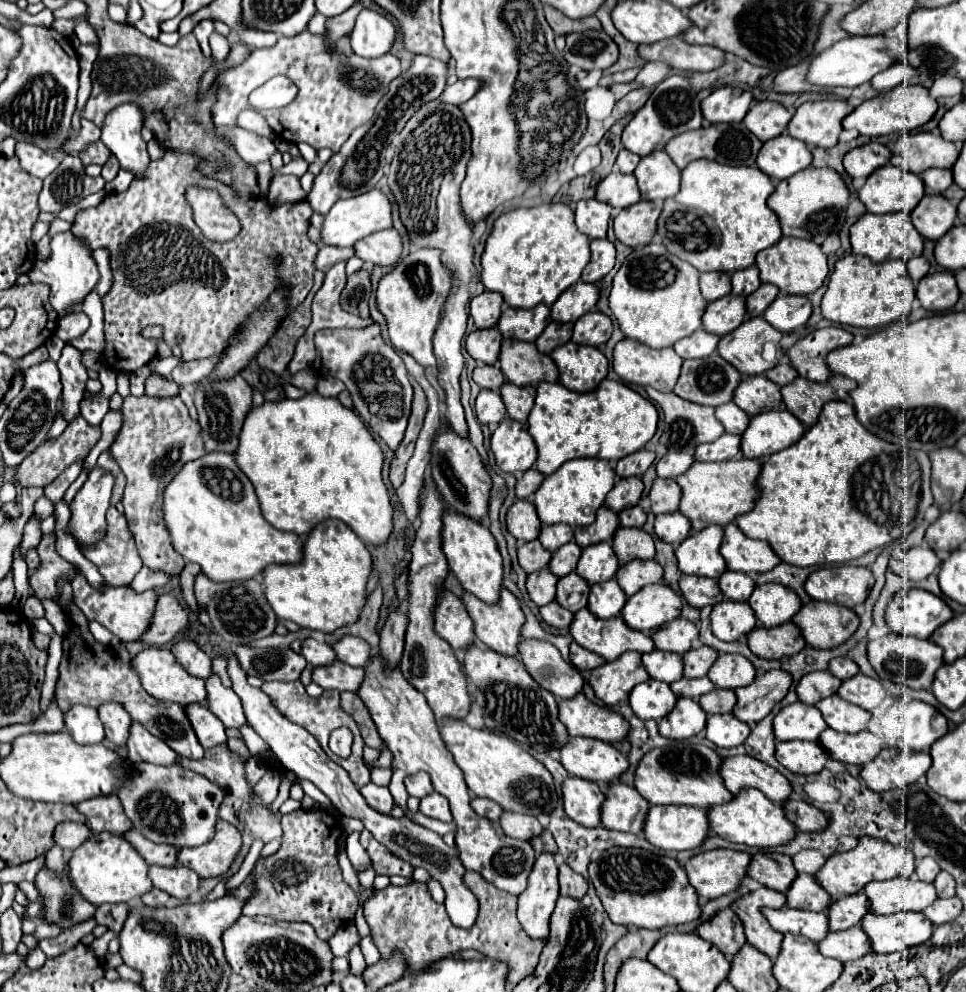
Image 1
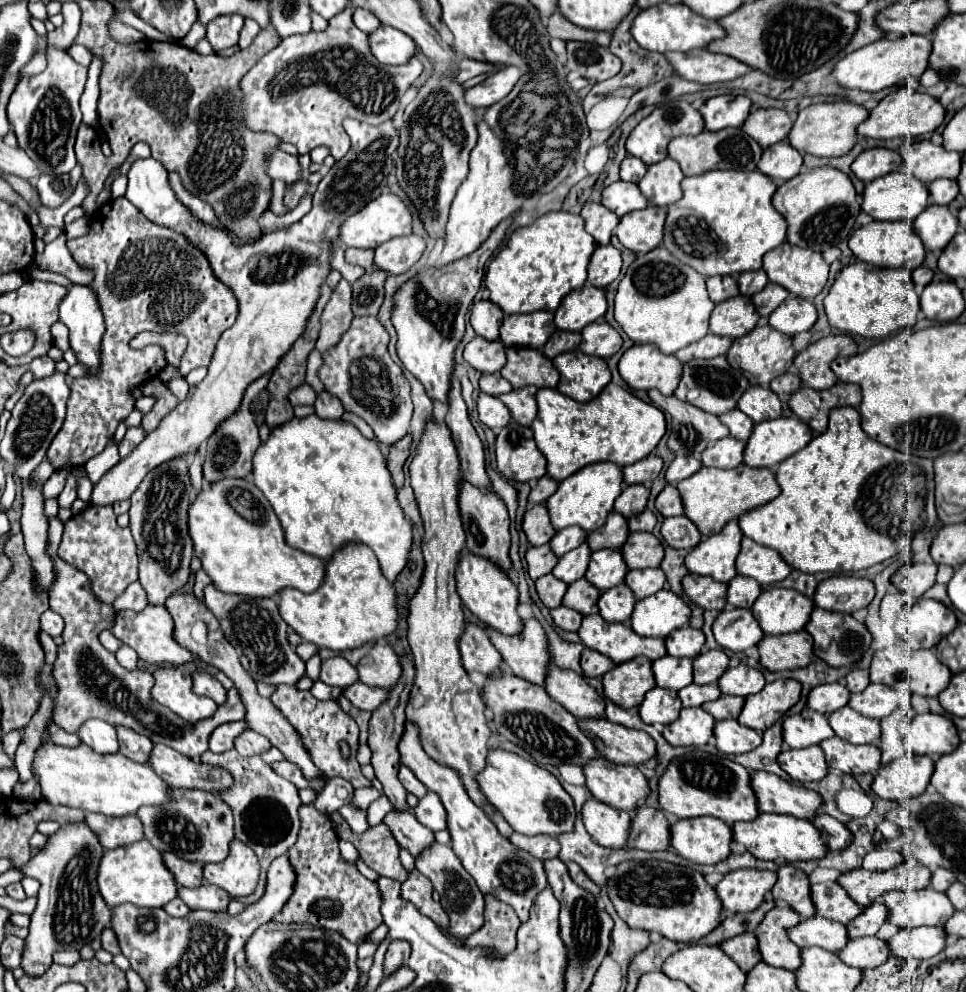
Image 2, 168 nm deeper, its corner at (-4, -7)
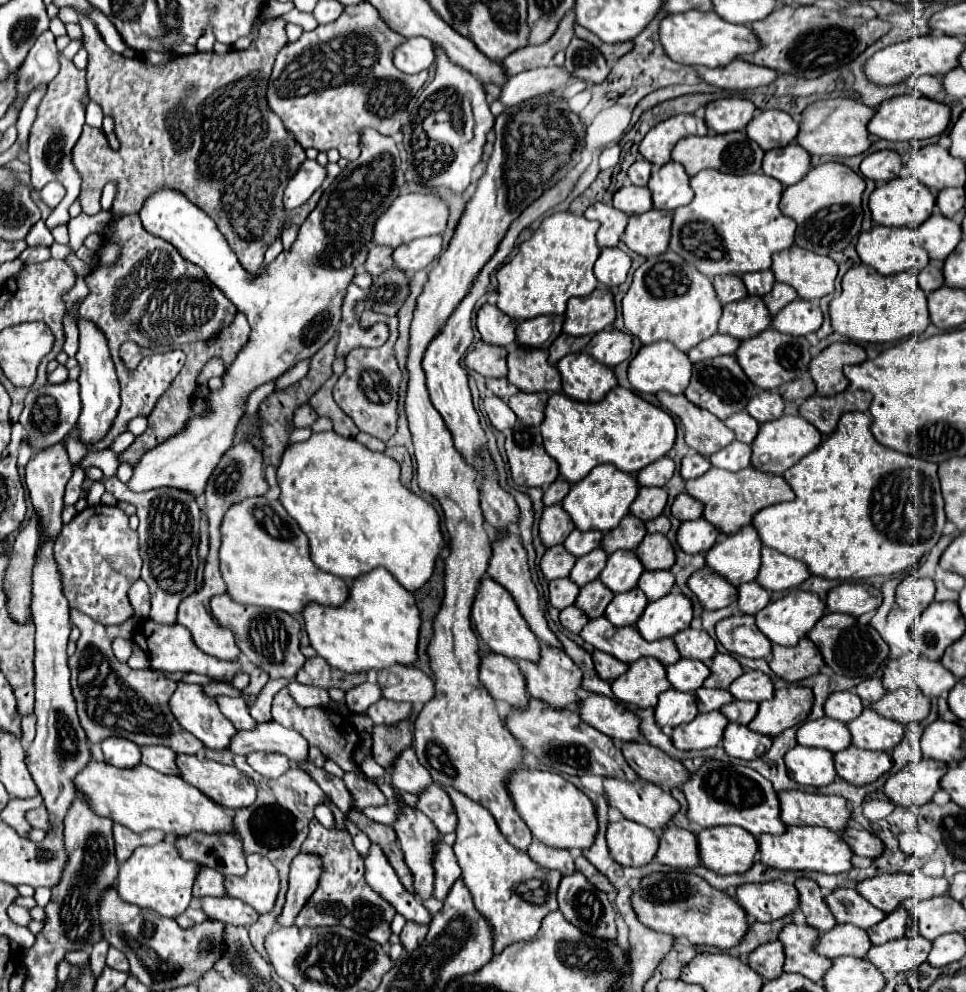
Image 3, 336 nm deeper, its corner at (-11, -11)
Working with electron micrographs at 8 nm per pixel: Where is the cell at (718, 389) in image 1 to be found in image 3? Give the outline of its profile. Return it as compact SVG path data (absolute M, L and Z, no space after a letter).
M724 355L724 357L714 357L714 359L706 359L706 361L698 361L692 367L692 379L690 385L686 387L684 395L698 407L708 409L710 413L714 413L718 419L728 419L730 415L744 411L748 401L754 395L754 385L752 381L746 377L746 373L740 369L738 361L734 355Z

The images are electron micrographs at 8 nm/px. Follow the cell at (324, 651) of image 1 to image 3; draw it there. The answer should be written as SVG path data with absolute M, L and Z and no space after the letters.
M366 681L366 683L356 685L354 689L350 689L350 693L346 693L346 705L352 713L362 713L372 703L376 703L380 697L382 697L380 687L372 681Z

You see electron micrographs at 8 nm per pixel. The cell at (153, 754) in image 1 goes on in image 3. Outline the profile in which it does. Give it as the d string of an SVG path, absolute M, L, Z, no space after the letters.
M178 755L176 765L186 783L194 785L222 807L240 809L252 805L256 799L256 787L236 767L200 759L196 755Z

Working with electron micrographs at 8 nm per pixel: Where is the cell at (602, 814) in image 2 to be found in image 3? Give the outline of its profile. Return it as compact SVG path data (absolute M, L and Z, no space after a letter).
M622 819L608 823L606 843L614 861L620 865L642 867L654 859L658 835L652 829L646 829L646 825Z

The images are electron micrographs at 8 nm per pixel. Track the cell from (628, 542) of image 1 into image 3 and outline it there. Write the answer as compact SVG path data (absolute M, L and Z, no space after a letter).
M662 533L646 535L642 543L636 547L636 555L646 571L670 569L674 565L674 549Z

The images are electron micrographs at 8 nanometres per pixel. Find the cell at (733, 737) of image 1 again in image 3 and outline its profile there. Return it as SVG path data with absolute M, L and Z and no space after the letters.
M730 723L724 729L724 749L728 755L738 759L756 759L766 753L772 745L772 739L762 733L754 733L744 725Z

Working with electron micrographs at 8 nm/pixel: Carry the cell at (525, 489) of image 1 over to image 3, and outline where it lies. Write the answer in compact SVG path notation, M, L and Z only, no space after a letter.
M556 479L554 483L550 483L550 485L544 489L544 497L542 497L544 505L558 505L558 503L566 497L568 489L570 489L570 485L568 485L564 479Z

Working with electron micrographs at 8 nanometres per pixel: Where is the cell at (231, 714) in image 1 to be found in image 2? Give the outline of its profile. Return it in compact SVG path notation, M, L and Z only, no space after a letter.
M247 729L243 737L235 739L235 749L239 751L241 757L253 757L253 755L261 755L263 751L271 749L271 743L267 737L255 733L253 729Z

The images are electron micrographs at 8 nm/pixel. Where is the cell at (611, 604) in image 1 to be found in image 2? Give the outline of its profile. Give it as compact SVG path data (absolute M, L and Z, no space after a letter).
M625 583L615 585L615 587L607 589L605 593L601 593L599 615L611 623L625 623L625 621L629 621L629 617L633 613L635 601L637 599L635 599L633 591Z

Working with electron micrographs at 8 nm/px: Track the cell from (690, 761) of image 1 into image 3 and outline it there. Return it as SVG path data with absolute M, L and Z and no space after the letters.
M706 761L698 771L690 773L690 779L682 785L682 793L688 801L686 817L700 827L738 825L754 837L762 833L778 835L784 831L784 823L780 821L780 803L772 783L750 767Z

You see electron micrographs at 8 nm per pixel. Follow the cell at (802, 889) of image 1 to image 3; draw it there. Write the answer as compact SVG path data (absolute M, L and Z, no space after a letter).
M836 889L826 897L826 903L838 923L852 923L868 929L884 919L884 913L870 905L856 889Z

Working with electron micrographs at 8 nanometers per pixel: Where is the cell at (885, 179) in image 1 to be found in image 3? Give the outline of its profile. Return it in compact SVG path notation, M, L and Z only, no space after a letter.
M898 177L892 179L888 183L884 183L882 187L876 187L870 195L870 211L872 211L872 219L880 225L886 227L910 227L916 229L920 223L924 223L934 209L934 195L930 193L930 189L926 185L922 185L916 177Z

